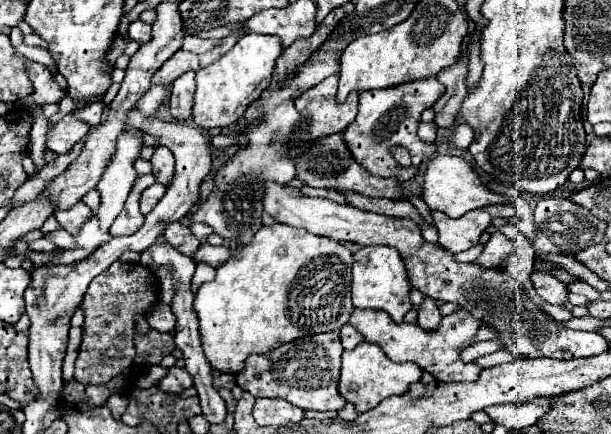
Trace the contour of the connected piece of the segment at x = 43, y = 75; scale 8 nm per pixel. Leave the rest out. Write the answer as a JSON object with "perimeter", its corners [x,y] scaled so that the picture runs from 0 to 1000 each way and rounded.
{"perimeter":[[[46,141],[46,168],[49,168],[49,187],[56,196],[56,214],[49,224],[43,224],[43,233],[29,233],[29,247],[43,247],[46,256],[59,251],[62,242],[75,242],[75,237],[98,237],[108,224],[108,210],[88,187],[88,173],[82,173],[82,159]]]}

